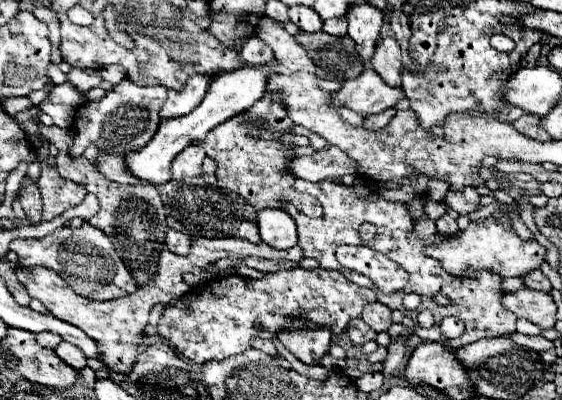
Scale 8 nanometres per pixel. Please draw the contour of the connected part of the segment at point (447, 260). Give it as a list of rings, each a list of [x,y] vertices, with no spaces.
[[[488,217],[480,223],[470,223],[468,229],[464,229],[456,239],[450,241],[434,241],[432,245],[424,247],[424,253],[432,259],[438,259],[444,269],[454,277],[468,277],[470,269],[488,269],[492,273],[498,273],[500,277],[520,277],[530,273],[532,269],[538,269],[546,257],[546,251],[536,241],[522,241],[516,237],[514,229],[510,227],[510,221],[496,221],[494,217]]]

